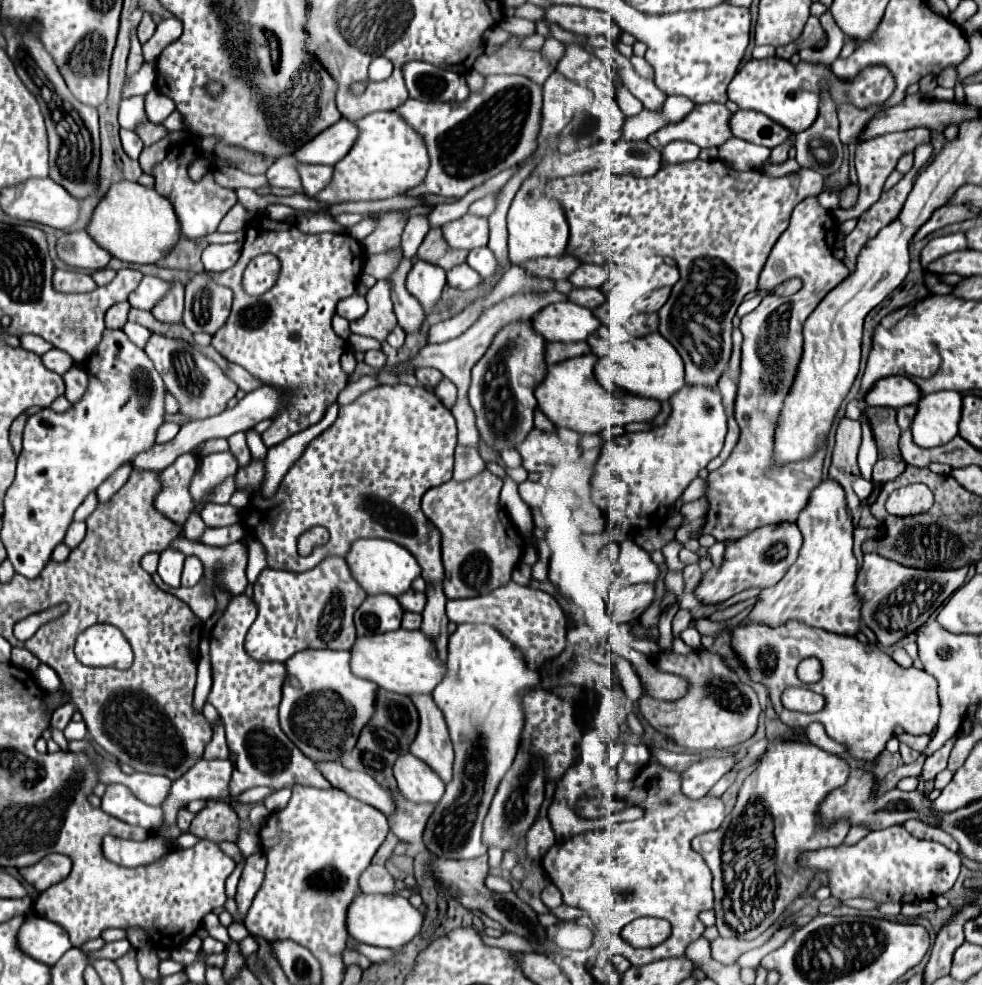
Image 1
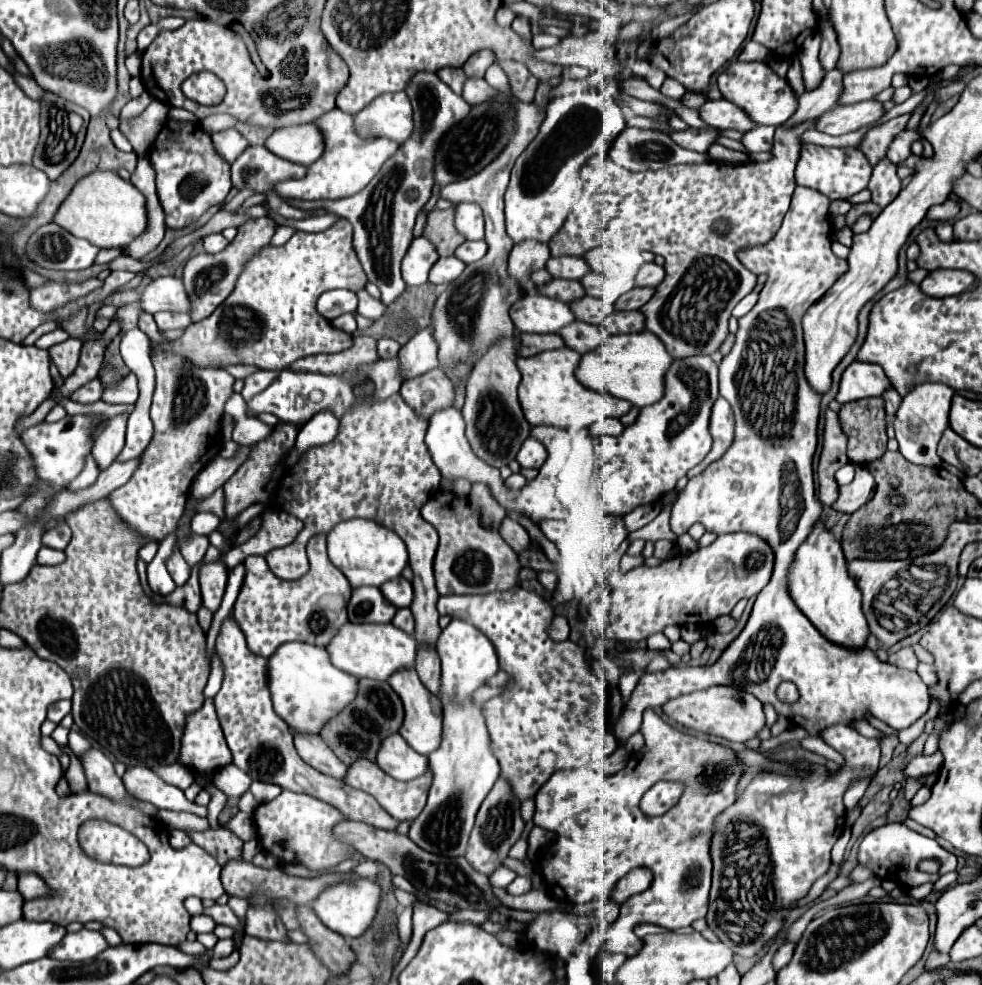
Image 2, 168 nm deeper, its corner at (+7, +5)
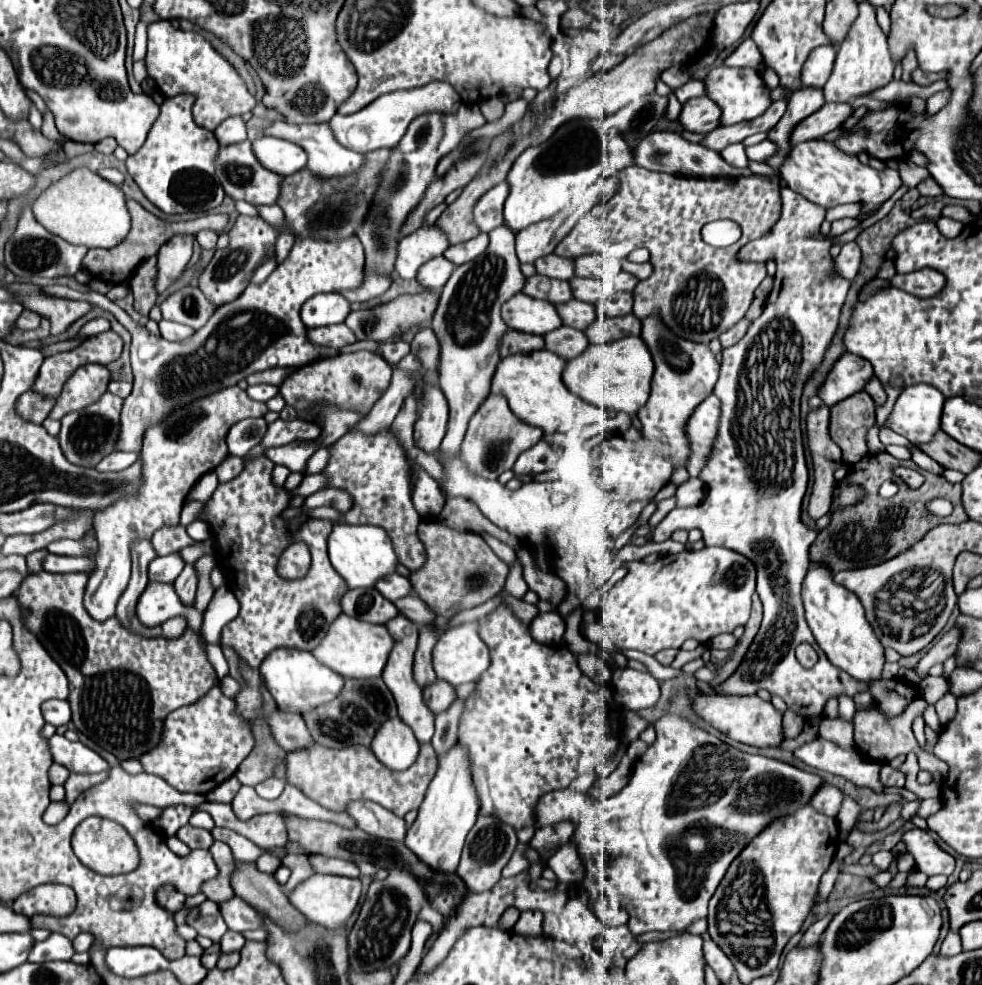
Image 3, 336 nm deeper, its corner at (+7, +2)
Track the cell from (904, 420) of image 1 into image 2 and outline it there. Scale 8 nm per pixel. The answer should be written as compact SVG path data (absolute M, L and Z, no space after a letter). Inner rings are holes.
M891 387L885 395L883 395L883 401L885 401L885 411L887 411L887 417L889 417L889 421L895 417L895 413L897 413L897 409L899 409L899 405L901 405L901 395Z

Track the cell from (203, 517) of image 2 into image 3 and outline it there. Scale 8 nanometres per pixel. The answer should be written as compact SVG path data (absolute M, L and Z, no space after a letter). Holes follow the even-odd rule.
M195 520L195 522L191 522L189 526L187 526L187 532L189 532L189 536L193 538L193 540L197 540L197 542L205 542L205 540L209 540L209 526L205 524L205 522L201 522L201 520Z

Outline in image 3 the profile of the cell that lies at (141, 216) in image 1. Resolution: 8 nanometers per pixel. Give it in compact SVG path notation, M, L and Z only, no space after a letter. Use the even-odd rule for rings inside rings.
M75 168L59 182L49 186L33 202L33 214L35 220L51 234L87 248L113 248L125 238L131 226L123 190L87 168Z

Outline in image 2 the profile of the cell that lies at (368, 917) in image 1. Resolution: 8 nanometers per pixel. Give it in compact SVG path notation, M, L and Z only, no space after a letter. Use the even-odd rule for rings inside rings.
M359 879L359 881L349 881L349 883L339 883L327 891L323 891L315 901L313 901L313 911L317 911L317 917L335 933L351 939L351 937L361 937L365 935L375 917L377 917L377 907L381 903L381 887L373 883L371 879Z

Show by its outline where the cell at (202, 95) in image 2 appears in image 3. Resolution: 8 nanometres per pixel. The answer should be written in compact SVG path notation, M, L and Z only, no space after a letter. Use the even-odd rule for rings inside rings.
M194 96L165 98L161 114L151 126L145 144L125 162L127 172L137 182L141 192L167 214L211 210L217 208L225 196L213 168L219 142L213 132L195 124L191 116L194 101Z

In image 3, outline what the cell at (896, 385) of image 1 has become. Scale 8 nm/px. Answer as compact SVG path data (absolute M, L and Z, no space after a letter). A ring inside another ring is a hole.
M843 352L839 360L833 364L833 368L829 370L821 388L817 390L817 396L827 406L833 406L843 398L849 398L849 394L863 390L865 382L871 376L873 376L873 368L865 358L855 356L851 352Z

